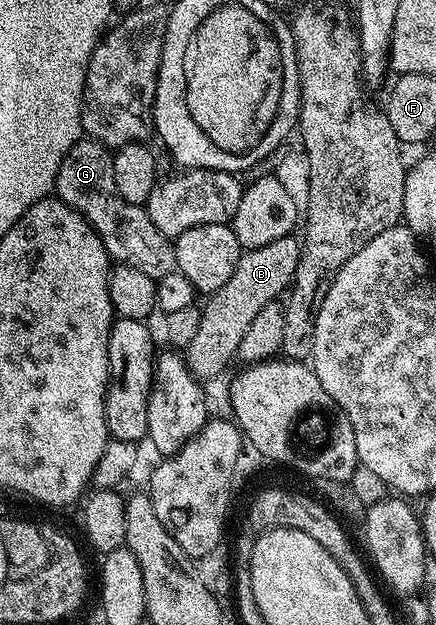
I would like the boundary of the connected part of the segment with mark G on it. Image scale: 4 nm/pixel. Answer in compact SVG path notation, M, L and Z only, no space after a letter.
M81 137L72 145L58 168L55 197L62 199L67 206L73 206L95 228L102 244L108 249L109 259L130 268L138 268L138 272L146 272L146 276L159 280L176 269L173 239L154 228L154 220L150 220L144 206L135 206L122 200L114 184L112 155L113 151L95 138Z

